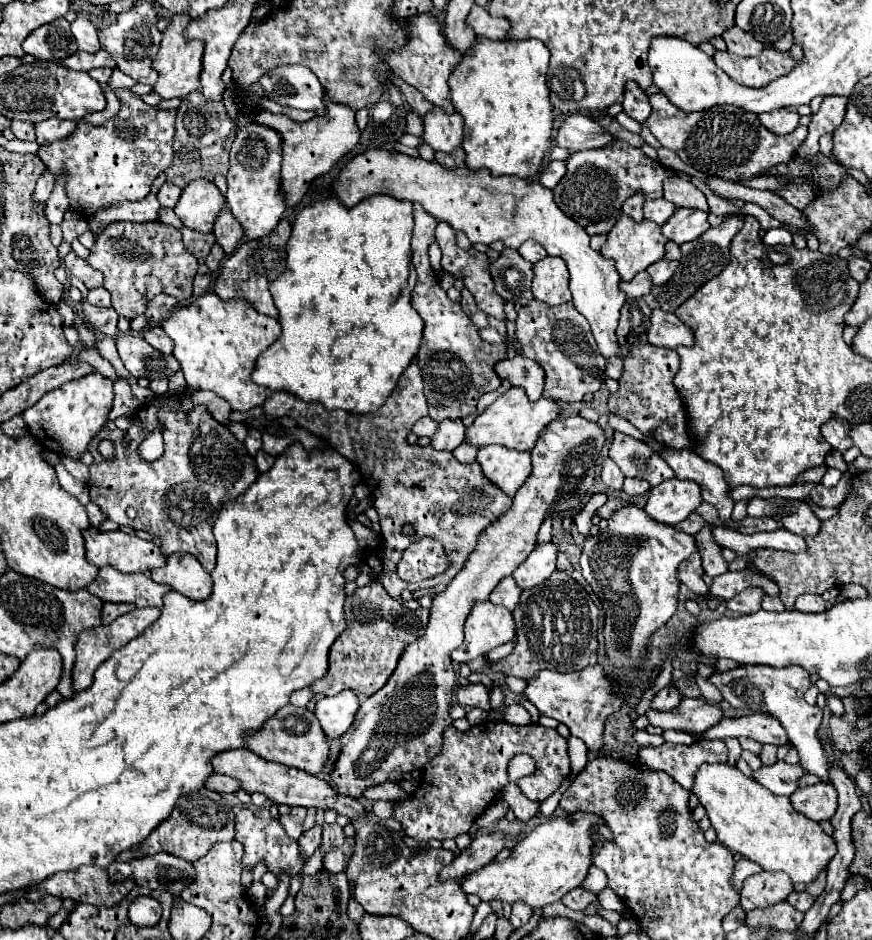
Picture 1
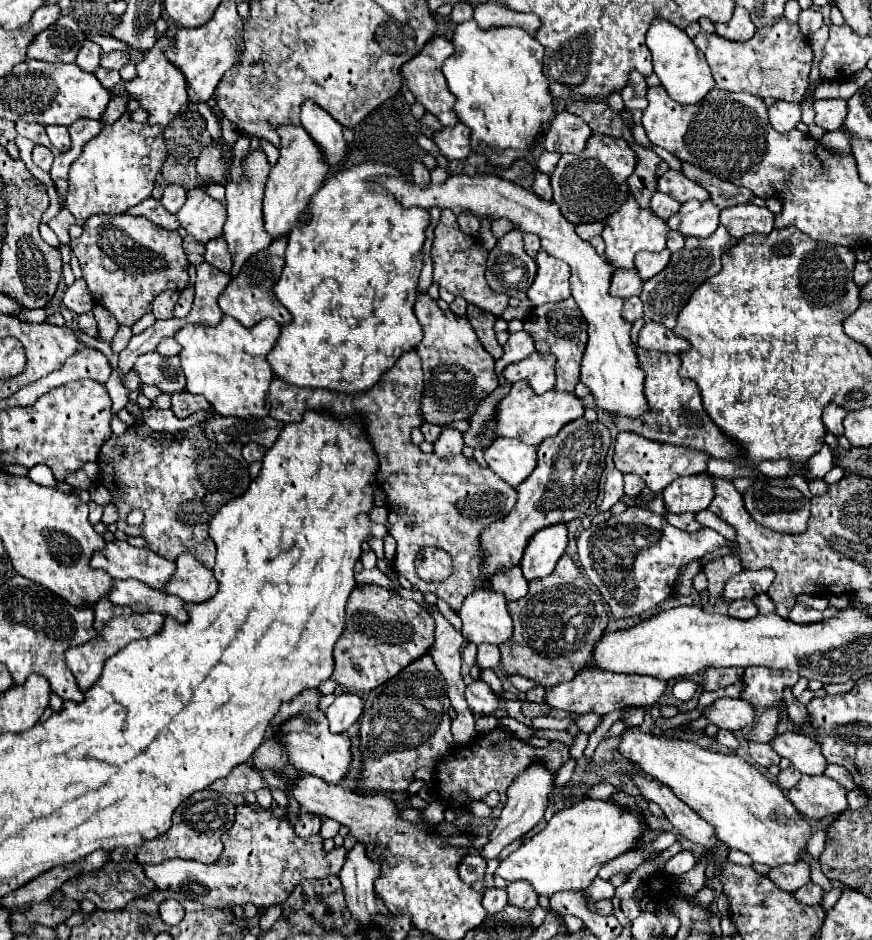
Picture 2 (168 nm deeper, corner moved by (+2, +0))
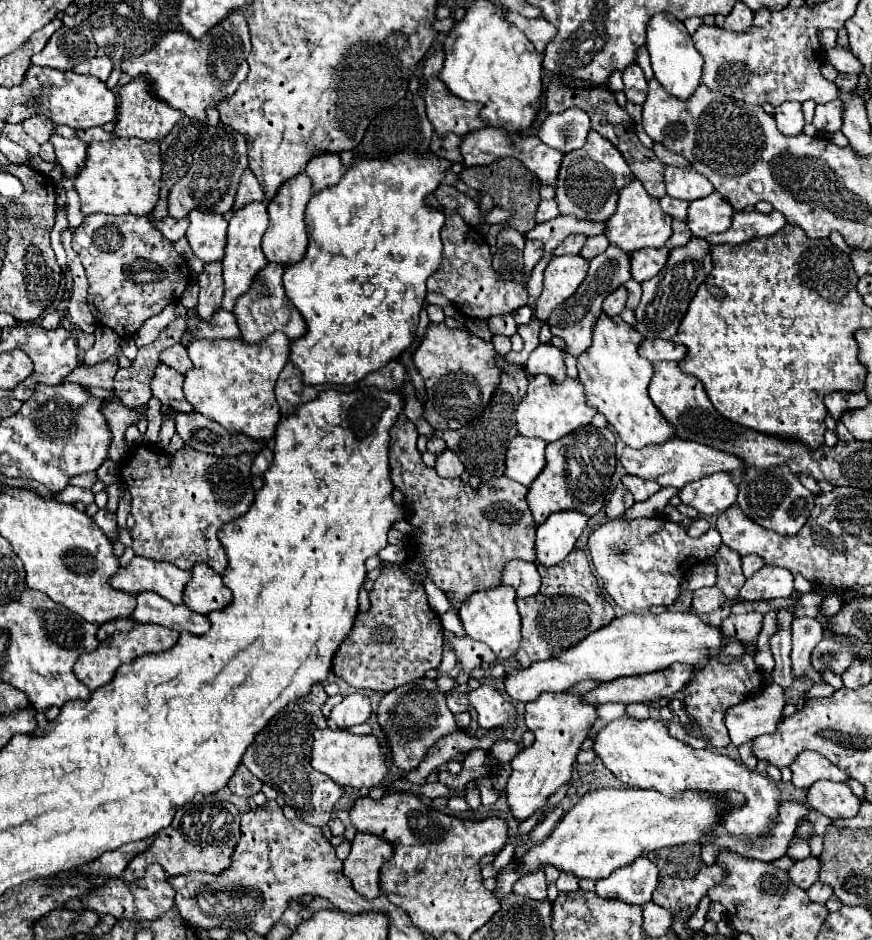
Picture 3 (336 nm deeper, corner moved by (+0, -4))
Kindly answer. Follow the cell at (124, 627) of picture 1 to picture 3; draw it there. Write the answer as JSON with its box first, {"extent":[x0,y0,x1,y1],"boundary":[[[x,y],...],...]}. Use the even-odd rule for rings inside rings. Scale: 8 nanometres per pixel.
{"extent":[74,625,178,691],"boundary":[[[136,625],[132,631],[128,633],[116,633],[112,635],[110,639],[102,641],[100,647],[92,653],[84,653],[76,665],[74,665],[74,675],[90,689],[90,691],[96,691],[98,687],[104,687],[116,673],[116,669],[124,663],[132,663],[136,657],[140,655],[146,655],[146,653],[162,653],[170,647],[176,645],[178,641],[178,631],[174,629],[166,629],[162,625]]]}

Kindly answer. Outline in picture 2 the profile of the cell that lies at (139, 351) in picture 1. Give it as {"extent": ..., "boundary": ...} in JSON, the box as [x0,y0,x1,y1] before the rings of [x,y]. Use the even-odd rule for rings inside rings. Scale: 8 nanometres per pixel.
{"extent":[134,353,186,393],"boundary":[[[144,353],[134,363],[134,371],[146,385],[156,385],[162,393],[178,393],[186,387],[184,371],[178,357],[160,357],[160,353]]]}

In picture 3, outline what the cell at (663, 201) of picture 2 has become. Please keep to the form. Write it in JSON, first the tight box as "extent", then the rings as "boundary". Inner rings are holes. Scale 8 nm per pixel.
{"extent":[660,197,688,219],"boundary":[[[662,197],[660,199],[660,205],[662,205],[662,211],[668,213],[672,219],[686,219],[686,213],[688,213],[688,201],[680,201],[680,199],[674,199],[674,197]]]}

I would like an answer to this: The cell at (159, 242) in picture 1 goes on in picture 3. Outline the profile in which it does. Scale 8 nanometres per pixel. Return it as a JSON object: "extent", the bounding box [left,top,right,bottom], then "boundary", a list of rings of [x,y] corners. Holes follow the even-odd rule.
{"extent":[72,215,190,337],"boundary":[[[86,215],[82,225],[74,231],[72,247],[78,253],[88,277],[88,307],[98,325],[112,329],[118,337],[132,337],[146,319],[158,315],[166,305],[176,303],[190,281],[190,269],[182,255],[176,253],[174,243],[168,243],[150,217],[138,215]]]}

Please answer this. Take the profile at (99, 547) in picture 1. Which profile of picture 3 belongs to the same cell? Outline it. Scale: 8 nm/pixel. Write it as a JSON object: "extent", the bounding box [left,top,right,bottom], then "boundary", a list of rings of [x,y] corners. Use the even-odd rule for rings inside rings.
{"extent":[110,555,190,605],"boundary":[[[136,555],[126,567],[118,569],[118,573],[110,579],[110,585],[130,595],[138,595],[142,591],[158,593],[160,597],[178,605],[184,603],[182,595],[190,577],[190,571],[182,571],[176,565]]]}

